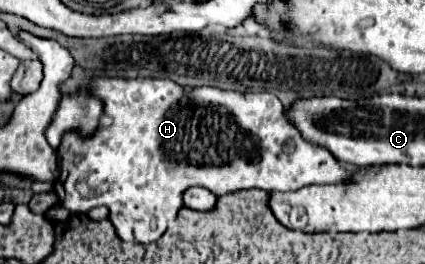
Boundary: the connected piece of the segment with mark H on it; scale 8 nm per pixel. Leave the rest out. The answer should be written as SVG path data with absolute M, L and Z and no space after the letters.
M95 79L93 95L103 99L105 117L111 119L111 125L101 125L89 139L83 139L79 133L67 133L63 137L57 149L61 175L53 189L59 195L59 203L71 213L85 213L91 207L105 205L109 209L109 221L123 241L157 241L183 207L183 193L193 185L205 187L221 197L241 189L297 191L307 185L349 183L355 175L331 151L301 137L273 93L235 93L215 87L185 91L169 79Z

